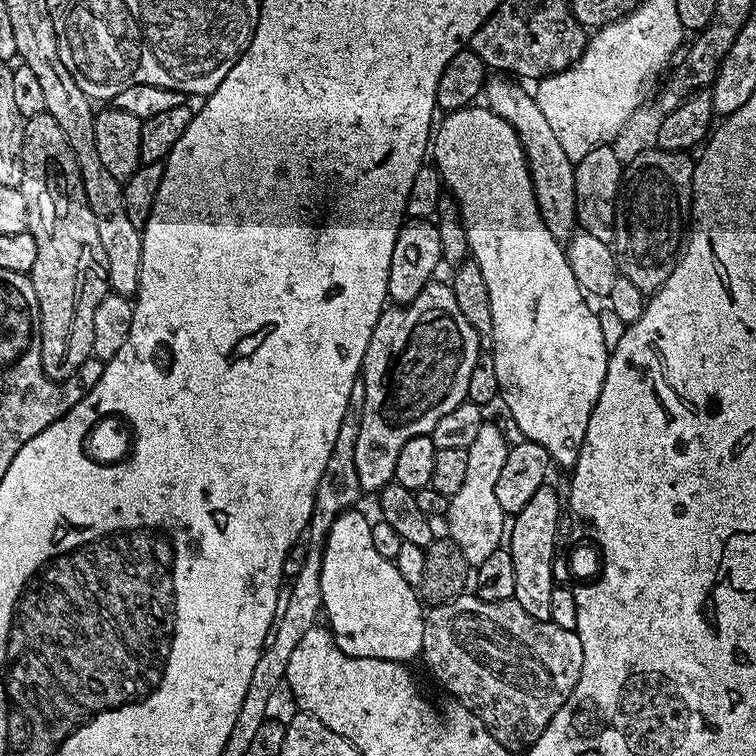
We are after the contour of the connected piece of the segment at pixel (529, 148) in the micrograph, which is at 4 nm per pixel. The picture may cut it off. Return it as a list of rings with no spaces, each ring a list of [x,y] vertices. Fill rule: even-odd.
[[[504,76],[493,77],[485,87],[484,98],[487,98],[485,100],[487,107],[503,120],[510,122],[519,134],[519,140],[527,156],[528,168],[531,170],[539,212],[550,234],[564,244],[572,238],[577,227],[576,195],[574,194],[575,163],[567,157],[566,152],[559,145],[554,130],[547,124],[542,110],[538,107],[535,95],[518,84],[521,83]]]

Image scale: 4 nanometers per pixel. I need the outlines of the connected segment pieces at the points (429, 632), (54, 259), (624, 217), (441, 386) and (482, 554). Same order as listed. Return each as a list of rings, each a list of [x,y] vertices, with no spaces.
[[[461,594],[449,604],[435,605],[425,615],[422,660],[428,663],[428,668],[436,675],[437,682],[453,696],[451,699],[463,704],[478,718],[482,718],[482,722],[488,727],[488,733],[502,746],[506,746],[509,753],[516,754],[519,748],[520,751],[527,750],[540,737],[542,730],[546,730],[546,726],[550,726],[550,718],[554,718],[554,714],[558,714],[558,710],[562,710],[566,698],[570,698],[570,694],[582,674],[582,642],[576,631],[562,630],[562,626],[553,624],[551,620],[539,620],[530,614],[526,614],[526,610],[522,610],[522,606],[515,598],[499,600],[498,602],[486,602],[475,594]]]
[[[46,111],[25,119],[22,170],[24,173],[19,190],[22,198],[26,198],[26,231],[32,235],[34,242],[38,242],[38,258],[34,258],[30,275],[40,311],[42,370],[52,380],[68,380],[77,375],[82,362],[86,362],[92,356],[94,310],[98,310],[98,302],[102,302],[102,298],[110,292],[106,250],[102,250],[102,242],[98,238],[98,225],[94,223],[94,214],[90,214],[90,202],[86,202],[86,190],[82,186],[78,162],[66,142],[66,134],[62,134],[58,122],[54,122],[54,118],[50,118]]]
[[[649,146],[622,168],[620,197],[616,200],[616,239],[614,251],[619,275],[630,278],[638,290],[646,294],[657,292],[670,278],[686,240],[686,229],[692,214],[692,179],[696,169],[693,157],[688,152],[671,152],[665,148]]]
[[[428,283],[418,294],[418,298],[414,298],[408,304],[385,307],[370,334],[370,346],[366,346],[362,369],[362,379],[366,386],[366,406],[362,410],[362,426],[358,430],[358,446],[354,446],[354,466],[358,470],[360,487],[365,493],[379,493],[380,489],[393,483],[394,466],[398,462],[398,453],[402,450],[402,446],[406,446],[406,442],[410,442],[410,438],[431,436],[434,426],[438,426],[440,419],[446,414],[450,414],[450,410],[454,410],[454,406],[463,404],[468,398],[466,386],[470,382],[470,373],[474,370],[474,362],[482,354],[482,345],[480,339],[476,337],[475,330],[470,326],[470,322],[466,322],[466,317],[462,315],[462,310],[458,310],[458,302],[454,302],[451,287],[447,283],[436,283]]]
[[[486,422],[480,427],[474,442],[470,442],[468,447],[462,490],[458,490],[458,494],[451,496],[448,502],[447,535],[456,543],[458,550],[462,550],[470,566],[486,562],[486,558],[490,558],[490,554],[501,548],[506,540],[506,514],[502,506],[498,506],[498,494],[494,494],[494,486],[498,486],[498,474],[506,462],[509,447],[510,440],[504,437],[498,425]]]

